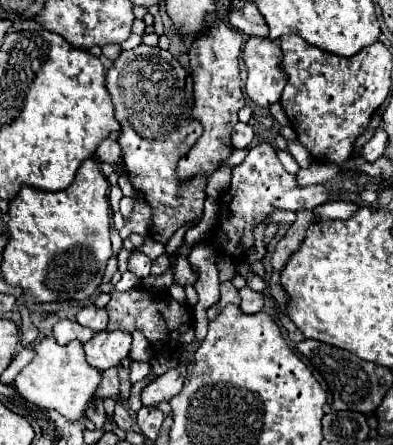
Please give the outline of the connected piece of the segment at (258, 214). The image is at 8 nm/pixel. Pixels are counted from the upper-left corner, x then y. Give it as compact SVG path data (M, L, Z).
M268 142L252 147L243 164L233 170L229 190L219 198L219 230L227 234L227 248L221 248L231 258L241 260L243 252L253 246L253 228L267 218L271 210L315 210L321 204L337 200L337 192L329 194L325 186L297 186L295 176L279 162L277 151Z

